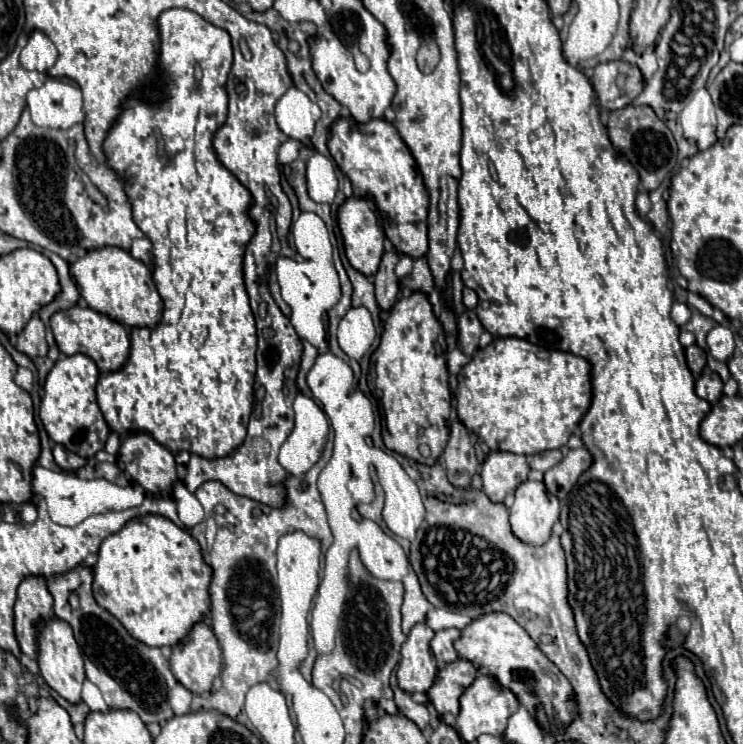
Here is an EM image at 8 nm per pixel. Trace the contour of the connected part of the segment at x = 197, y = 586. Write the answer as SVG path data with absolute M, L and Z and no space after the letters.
M160 514L132 518L122 530L108 536L100 544L96 556L98 562L94 564L92 582L96 602L116 616L136 640L148 646L174 646L196 622L202 620L202 614L210 612L208 584L212 578L212 568L202 560L198 540Z

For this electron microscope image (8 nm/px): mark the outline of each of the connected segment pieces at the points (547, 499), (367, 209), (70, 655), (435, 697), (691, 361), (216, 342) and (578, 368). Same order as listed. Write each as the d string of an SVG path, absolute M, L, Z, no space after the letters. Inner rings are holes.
M524 480L514 490L514 504L510 508L512 532L526 544L534 544L534 546L544 544L552 534L552 526L558 520L558 512L560 512L558 498L546 492L546 486L542 480Z
M354 196L354 198L346 198L344 204L338 206L336 216L338 216L344 250L346 250L350 264L364 276L374 276L374 272L378 270L378 260L382 260L382 252L384 252L384 232L382 232L376 210L370 206L370 202L366 198Z
M48 618L38 624L38 656L36 656L40 676L46 680L46 684L56 690L62 698L68 702L78 702L82 692L82 682L86 680L84 674L84 662L80 656L80 648L72 636L72 628L68 622L60 618Z
M458 658L450 664L446 664L438 676L436 682L432 684L432 688L428 690L428 698L432 702L432 706L436 708L438 714L458 714L460 710L460 696L462 692L474 682L478 670L474 668L474 664L470 660Z
M694 344L694 346L686 348L686 358L688 358L688 368L690 368L692 376L698 378L702 374L702 368L706 366L706 352Z
M170 8L164 10L158 20L156 20L158 32L160 32L160 50L158 50L158 70L160 76L154 82L154 86L160 90L160 100L144 100L138 96L128 96L122 102L122 112L118 114L116 122L108 130L106 140L102 142L102 152L106 156L108 168L114 170L120 180L124 182L124 190L128 196L128 202L132 206L132 220L138 224L138 228L144 232L144 236L152 242L152 280L156 284L158 294L162 296L164 308L162 308L162 318L154 328L132 328L130 330L130 358L128 362L116 370L116 372L106 372L100 374L100 380L96 384L96 396L98 396L98 406L112 430L118 434L128 434L128 432L148 432L152 438L156 438L160 444L164 444L168 450L178 452L178 450L188 450L190 454L198 456L226 456L226 452L234 452L238 444L246 438L246 426L248 418L252 412L252 384L254 384L254 374L256 374L256 322L252 308L248 304L248 294L244 288L244 274L242 274L242 260L248 242L256 234L256 224L250 218L248 210L252 208L254 200L252 194L246 186L240 184L240 180L218 160L212 140L218 128L226 122L226 112L228 112L228 94L226 94L226 80L232 68L232 42L230 34L210 22L206 22L202 16L198 16L192 10L182 10L182 8ZM154 128L160 130L166 146L164 146L164 156L158 156L158 140L154 136Z
M494 338L492 344L480 348L472 360L458 374L456 412L458 418L476 436L482 436L490 450L502 448L518 454L538 454L552 448L566 446L568 438L578 428L592 400L590 362L582 356L562 350L546 350L520 338Z

